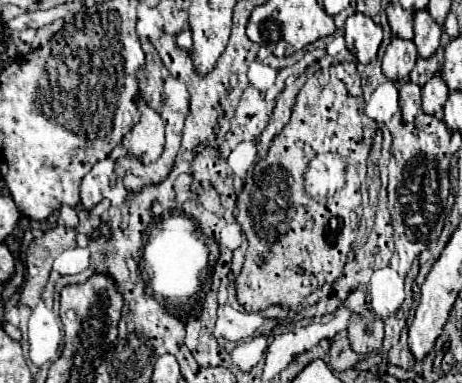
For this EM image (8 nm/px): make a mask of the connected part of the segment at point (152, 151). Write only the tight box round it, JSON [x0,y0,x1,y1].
[129,96,165,162]

